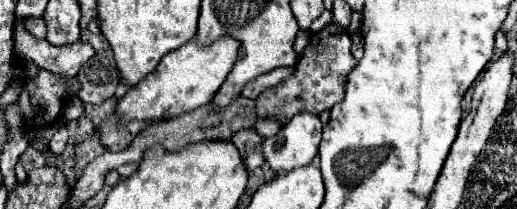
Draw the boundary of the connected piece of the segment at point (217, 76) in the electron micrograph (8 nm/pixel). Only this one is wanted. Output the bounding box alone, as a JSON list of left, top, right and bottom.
[116,36,240,120]

